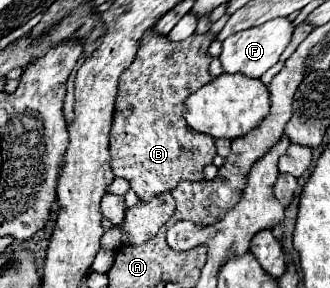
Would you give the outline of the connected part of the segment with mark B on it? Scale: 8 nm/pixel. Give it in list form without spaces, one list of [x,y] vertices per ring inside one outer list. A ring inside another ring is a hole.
[[[149,29],[139,43],[139,53],[135,55],[135,61],[123,71],[123,77],[119,77],[119,95],[115,99],[115,117],[109,137],[111,171],[115,173],[115,177],[123,177],[129,183],[129,189],[137,193],[139,201],[151,201],[155,195],[171,191],[183,179],[201,181],[203,167],[209,165],[217,155],[215,139],[207,137],[205,133],[195,133],[183,119],[183,103],[187,95],[211,81],[211,55],[207,53],[207,47],[213,39],[215,37],[211,33],[193,33],[185,41],[173,43],[165,35],[157,35],[153,29]]]

